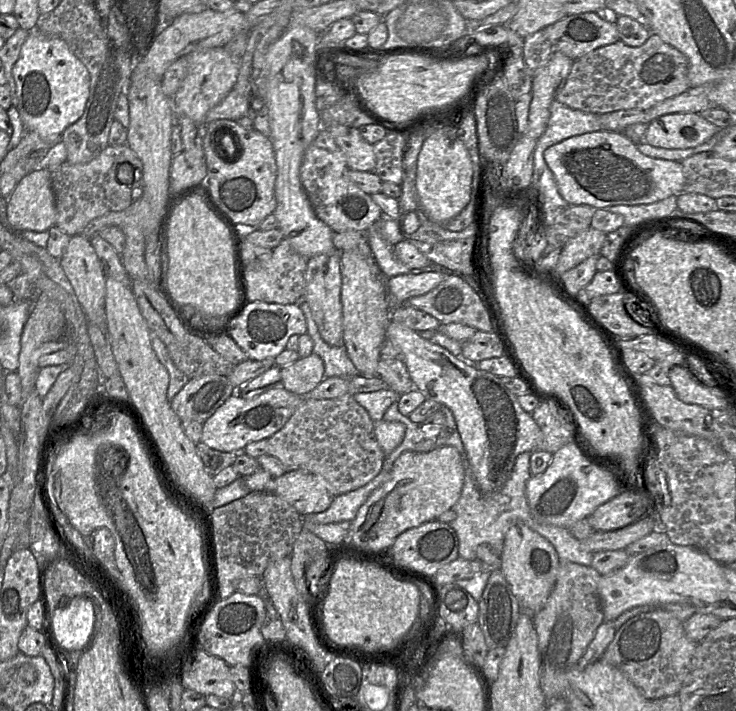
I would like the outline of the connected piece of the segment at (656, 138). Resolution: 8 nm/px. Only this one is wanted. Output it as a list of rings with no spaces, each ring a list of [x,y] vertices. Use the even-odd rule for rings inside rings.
[[[699,113],[665,114],[647,125],[644,141],[665,149],[694,148],[720,131]]]

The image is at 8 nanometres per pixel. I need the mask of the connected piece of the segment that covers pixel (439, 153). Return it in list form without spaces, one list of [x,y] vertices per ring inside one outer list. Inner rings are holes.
[[[432,135],[424,141],[417,158],[415,188],[421,209],[430,221],[443,225],[467,206],[472,178],[472,162],[460,139],[449,135]]]

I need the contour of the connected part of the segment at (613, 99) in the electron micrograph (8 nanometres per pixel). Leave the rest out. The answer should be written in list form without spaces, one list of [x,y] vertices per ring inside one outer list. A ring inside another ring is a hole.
[[[651,33],[648,40],[639,47],[630,47],[618,40],[573,61],[556,100],[572,109],[594,114],[626,109],[646,111],[691,88],[688,72],[687,57]]]

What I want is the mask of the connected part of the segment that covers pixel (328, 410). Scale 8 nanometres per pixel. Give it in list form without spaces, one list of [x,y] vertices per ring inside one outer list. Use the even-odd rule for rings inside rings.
[[[352,394],[334,399],[309,399],[303,401],[285,425],[268,438],[267,454],[277,458],[288,470],[304,470],[322,476],[334,490],[334,495],[363,487],[381,471],[385,455],[379,446],[374,421],[358,404]]]

